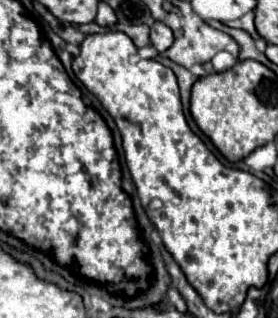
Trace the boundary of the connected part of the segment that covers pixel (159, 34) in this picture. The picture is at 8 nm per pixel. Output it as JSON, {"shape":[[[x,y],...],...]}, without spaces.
{"shape":[[[156,21],[152,27],[150,27],[150,43],[156,51],[166,51],[172,43],[174,43],[174,35],[172,35],[172,29],[166,27],[162,21]]]}

